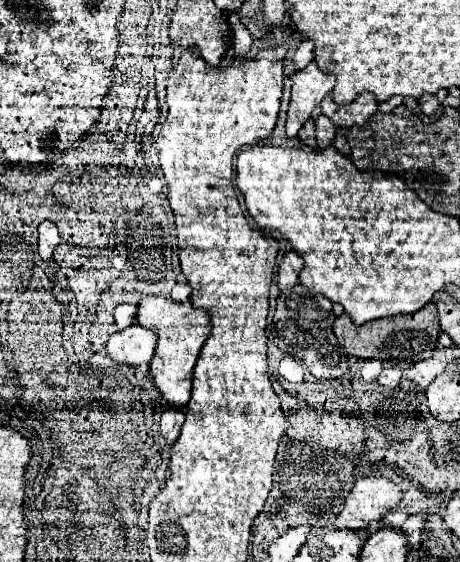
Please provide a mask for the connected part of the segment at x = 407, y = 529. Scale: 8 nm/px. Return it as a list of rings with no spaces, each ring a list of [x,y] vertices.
[[[417,513],[407,518],[407,522],[403,524],[403,534],[409,538],[409,544],[418,544],[421,541],[422,530],[426,528],[427,519],[429,515],[427,513]]]

